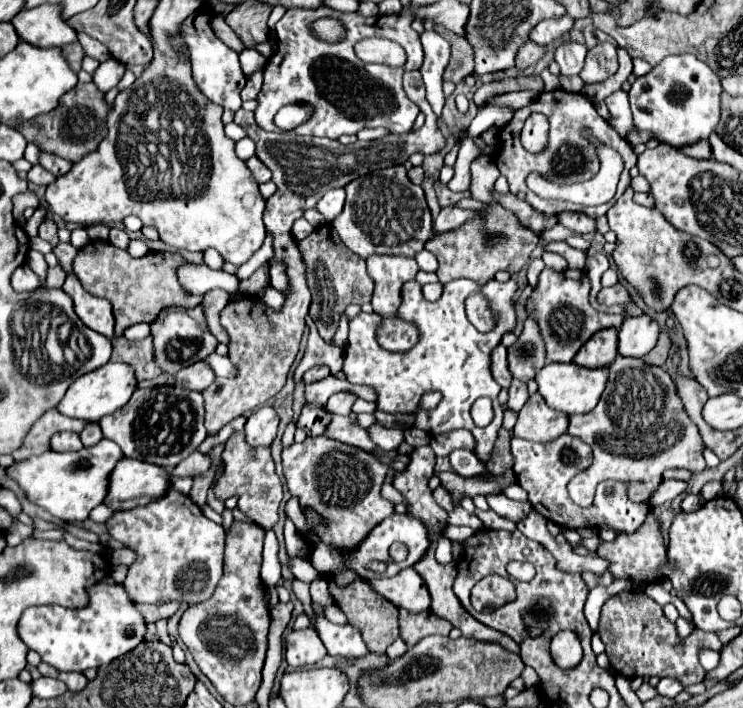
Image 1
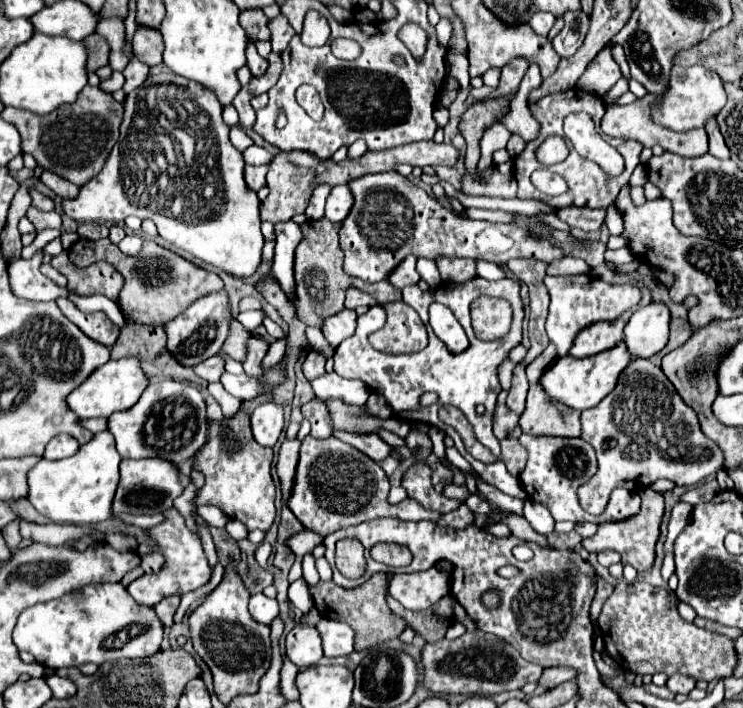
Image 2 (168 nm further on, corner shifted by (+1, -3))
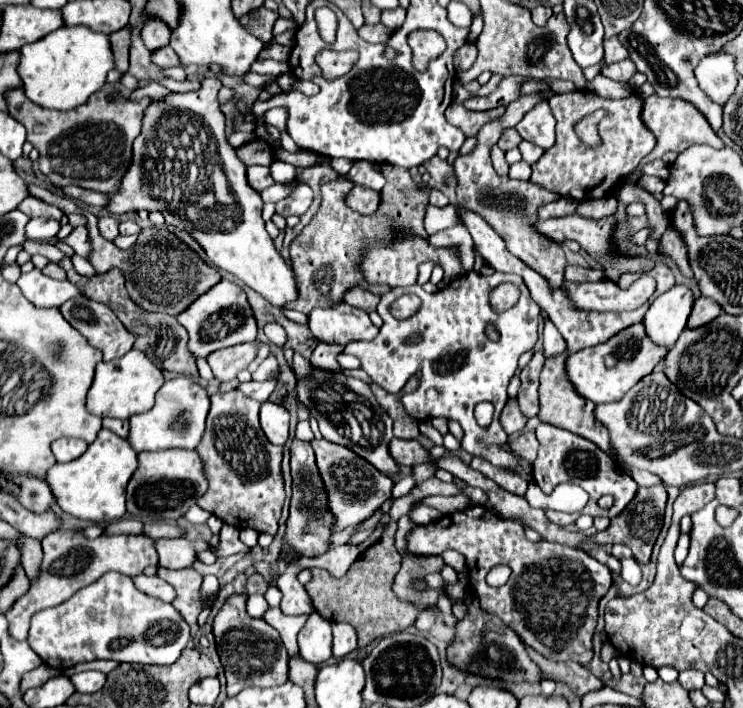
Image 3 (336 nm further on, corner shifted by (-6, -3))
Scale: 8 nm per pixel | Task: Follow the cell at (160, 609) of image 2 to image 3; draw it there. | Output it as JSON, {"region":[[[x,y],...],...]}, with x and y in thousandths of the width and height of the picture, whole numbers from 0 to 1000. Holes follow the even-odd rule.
{"region":[[[218,801],[213,806],[213,812],[237,832],[237,846],[231,849],[231,855],[245,866],[245,871],[261,888],[264,874],[266,874],[269,863],[275,860],[275,846],[269,840],[272,812],[261,804],[231,806],[231,804],[218,804]]]}

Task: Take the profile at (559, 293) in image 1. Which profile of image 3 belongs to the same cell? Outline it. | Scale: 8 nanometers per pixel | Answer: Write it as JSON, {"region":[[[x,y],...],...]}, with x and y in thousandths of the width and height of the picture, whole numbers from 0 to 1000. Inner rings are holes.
{"region":[[[864,388],[848,408],[837,411],[829,400],[810,394],[805,400],[762,400],[767,422],[783,436],[799,439],[848,439],[859,436],[875,422],[883,408],[883,397],[875,388]]]}

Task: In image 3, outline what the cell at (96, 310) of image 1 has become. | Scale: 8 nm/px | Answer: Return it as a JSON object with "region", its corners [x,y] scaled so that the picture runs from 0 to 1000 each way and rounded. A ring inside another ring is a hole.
{"region":[[[102,419],[89,425],[81,434],[81,442],[102,468],[108,468],[127,490],[140,499],[140,510],[170,501],[180,487],[180,473],[140,428]]]}

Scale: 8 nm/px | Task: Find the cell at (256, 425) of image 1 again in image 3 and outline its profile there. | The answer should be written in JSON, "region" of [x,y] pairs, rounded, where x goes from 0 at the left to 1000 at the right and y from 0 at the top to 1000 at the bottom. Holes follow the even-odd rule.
{"region":[[[363,566],[353,572],[350,597],[358,617],[369,629],[382,629],[388,623],[388,595],[390,595],[390,586],[380,572],[371,572]]]}

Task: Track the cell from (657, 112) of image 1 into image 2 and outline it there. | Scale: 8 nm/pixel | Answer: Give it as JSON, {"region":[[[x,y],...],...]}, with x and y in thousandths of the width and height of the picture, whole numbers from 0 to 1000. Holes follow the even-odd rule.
{"region":[[[908,92],[903,97],[903,112],[898,117],[898,126],[882,134],[882,143],[873,148],[873,157],[876,157],[876,168],[884,171],[887,177],[911,188],[922,188],[933,182],[949,182],[952,171],[960,168],[973,154],[976,143],[978,137],[976,137],[973,114],[965,103],[941,92],[933,95]]]}

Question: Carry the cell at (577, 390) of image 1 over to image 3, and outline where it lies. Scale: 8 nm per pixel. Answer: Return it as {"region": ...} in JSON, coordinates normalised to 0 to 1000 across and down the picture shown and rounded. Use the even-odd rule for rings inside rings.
{"region":[[[856,456],[840,465],[840,470],[829,470],[821,482],[770,499],[762,510],[762,527],[786,564],[799,566],[802,572],[824,569],[834,566],[845,555],[845,549],[851,549],[867,530],[875,530],[896,501],[899,490],[883,487],[872,476],[867,456]]]}

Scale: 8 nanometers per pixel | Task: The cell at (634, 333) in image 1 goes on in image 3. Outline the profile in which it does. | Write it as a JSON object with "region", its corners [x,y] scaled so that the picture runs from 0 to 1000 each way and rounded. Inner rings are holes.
{"region":[[[907,403],[883,419],[867,448],[867,459],[878,482],[894,490],[904,490],[923,462],[931,431],[934,417],[923,403]]]}

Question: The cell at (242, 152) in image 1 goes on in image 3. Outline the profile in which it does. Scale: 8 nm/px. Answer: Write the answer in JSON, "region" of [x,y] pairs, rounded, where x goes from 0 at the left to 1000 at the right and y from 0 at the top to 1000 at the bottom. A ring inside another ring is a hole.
{"region":[[[369,227],[369,233],[363,233],[363,242],[371,258],[390,258],[398,253],[398,236],[380,227]]]}

